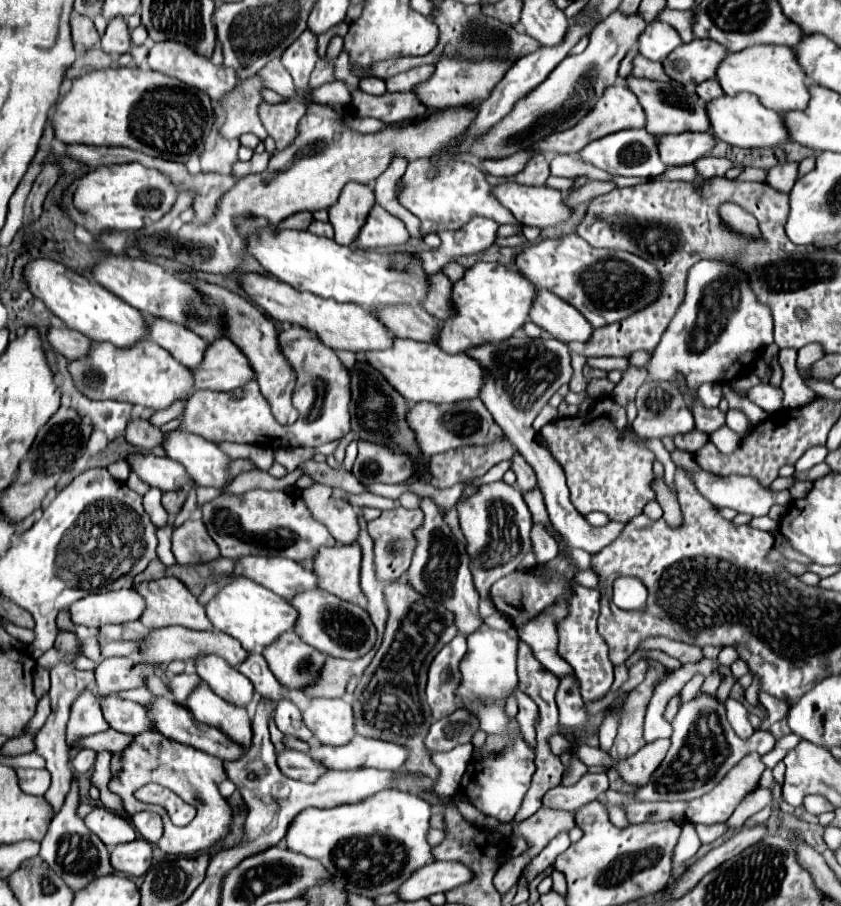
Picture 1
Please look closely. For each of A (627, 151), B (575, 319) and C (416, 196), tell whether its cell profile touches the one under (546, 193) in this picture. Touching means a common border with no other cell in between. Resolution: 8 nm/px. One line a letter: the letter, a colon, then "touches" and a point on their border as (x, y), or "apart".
A: apart
B: apart
C: touches (504, 206)

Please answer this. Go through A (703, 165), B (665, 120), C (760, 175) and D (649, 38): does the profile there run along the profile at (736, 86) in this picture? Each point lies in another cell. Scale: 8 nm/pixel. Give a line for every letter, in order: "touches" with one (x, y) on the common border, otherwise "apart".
A: apart
B: apart
C: apart
D: apart

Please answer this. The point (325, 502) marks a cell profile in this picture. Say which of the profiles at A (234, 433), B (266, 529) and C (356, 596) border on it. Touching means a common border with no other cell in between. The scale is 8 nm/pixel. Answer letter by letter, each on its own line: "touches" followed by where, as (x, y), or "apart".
A: apart
B: touches (317, 519)
C: touches (346, 543)

